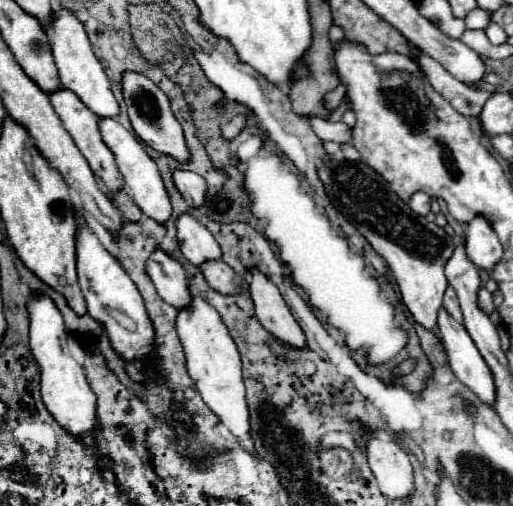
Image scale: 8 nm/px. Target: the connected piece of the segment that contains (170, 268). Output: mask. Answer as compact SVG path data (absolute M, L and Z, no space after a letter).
M154 250L146 260L146 274L156 286L158 296L172 304L174 308L184 308L190 304L190 290L184 268L180 262L172 260L166 252Z

